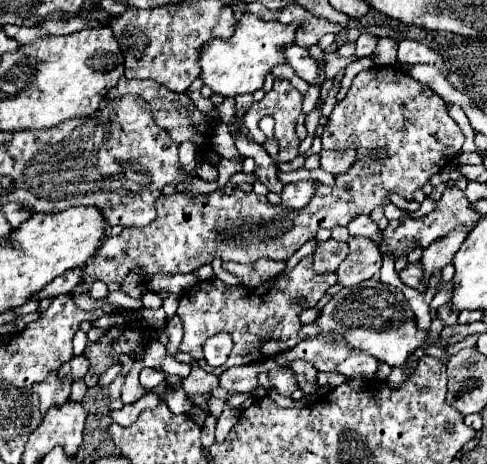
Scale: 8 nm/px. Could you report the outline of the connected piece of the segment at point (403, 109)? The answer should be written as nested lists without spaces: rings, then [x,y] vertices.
[[[373,66],[353,78],[349,92],[335,104],[321,134],[323,148],[357,148],[353,168],[337,174],[335,186],[319,182],[313,198],[301,210],[273,206],[265,196],[243,190],[235,190],[233,194],[203,194],[195,200],[185,198],[181,192],[159,196],[155,202],[159,214],[149,226],[125,226],[119,236],[103,242],[95,258],[87,260],[83,272],[85,290],[91,288],[95,278],[105,284],[123,282],[135,266],[141,266],[143,276],[149,278],[157,272],[187,274],[215,256],[241,264],[259,258],[287,260],[305,242],[313,240],[319,228],[347,226],[353,218],[371,214],[389,194],[413,200],[413,194],[461,150],[463,140],[463,130],[429,86],[409,78],[395,66]]]

